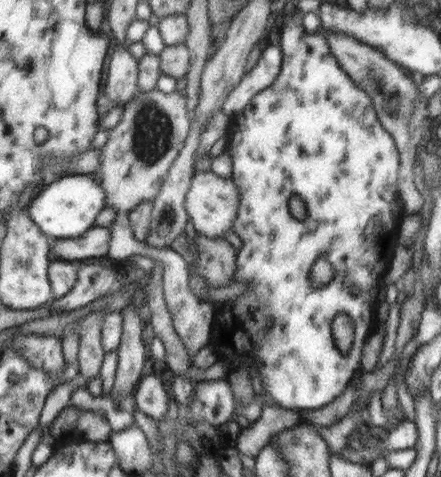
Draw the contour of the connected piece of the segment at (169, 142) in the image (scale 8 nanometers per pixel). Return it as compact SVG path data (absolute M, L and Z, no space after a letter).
M137 91L124 106L118 124L109 130L106 143L99 149L100 164L92 178L104 191L105 207L115 212L129 212L140 203L151 203L158 197L172 162L183 148L190 130L188 100L183 93Z

